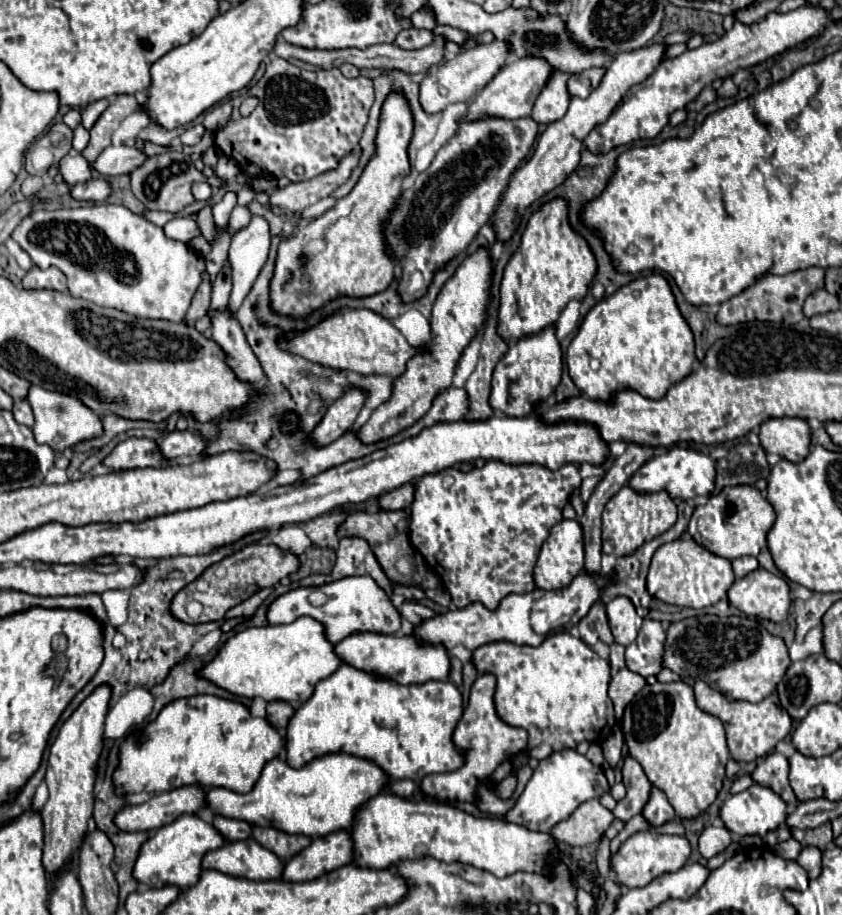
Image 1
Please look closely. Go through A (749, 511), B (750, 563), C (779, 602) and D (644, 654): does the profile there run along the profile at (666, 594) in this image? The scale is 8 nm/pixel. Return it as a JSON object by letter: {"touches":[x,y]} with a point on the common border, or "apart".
{"A":{"touches":[707,549]},"B":{"touches":[732,570]},"C":{"touches":[729,588]},"D":"apart"}

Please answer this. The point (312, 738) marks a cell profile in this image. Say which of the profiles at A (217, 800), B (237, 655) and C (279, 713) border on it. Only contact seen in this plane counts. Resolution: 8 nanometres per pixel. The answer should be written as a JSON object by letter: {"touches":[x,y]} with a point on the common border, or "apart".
{"A":{"touches":[341,752]},"B":{"touches":[319,681]},"C":{"touches":[291,717]}}

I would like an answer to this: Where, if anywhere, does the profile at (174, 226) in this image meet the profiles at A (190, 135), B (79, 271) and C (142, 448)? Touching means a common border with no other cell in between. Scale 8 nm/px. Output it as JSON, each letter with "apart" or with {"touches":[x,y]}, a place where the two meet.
{"A":"apart","B":{"touches":[173,238]},"C":"apart"}

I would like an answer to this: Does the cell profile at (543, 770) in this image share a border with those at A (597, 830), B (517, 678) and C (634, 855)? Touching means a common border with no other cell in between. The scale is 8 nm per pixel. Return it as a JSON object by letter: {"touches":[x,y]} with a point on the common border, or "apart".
{"A":{"touches":[572,812]},"B":{"touches":[557,751]},"C":"apart"}

